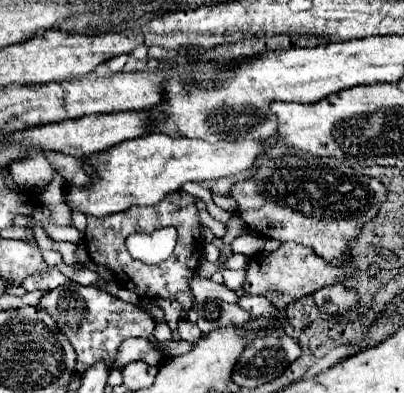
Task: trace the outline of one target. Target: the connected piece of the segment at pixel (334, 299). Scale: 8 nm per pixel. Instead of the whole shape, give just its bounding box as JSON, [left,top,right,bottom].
[314,286,358,316]

